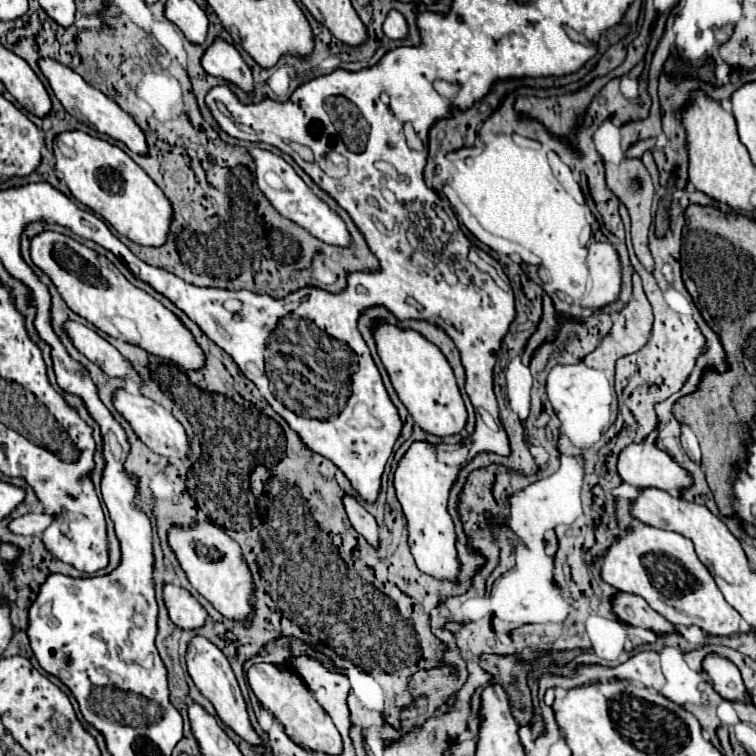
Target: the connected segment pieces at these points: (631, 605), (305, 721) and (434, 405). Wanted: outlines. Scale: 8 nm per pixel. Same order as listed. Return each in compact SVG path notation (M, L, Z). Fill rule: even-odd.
M618 591L610 597L610 605L612 605L612 611L620 619L624 619L636 627L644 627L654 633L672 631L672 625L662 615L658 615L654 609L650 609L642 597L634 595L634 593Z
M254 663L246 671L246 679L258 701L274 713L274 717L284 725L286 733L300 745L322 751L322 753L340 753L342 751L342 739L336 731L332 719L324 713L324 709L316 703L314 695L292 675L288 669L280 669L272 663Z
M384 319L374 321L372 335L376 341L378 357L384 363L400 401L404 403L416 425L440 437L458 433L466 425L468 415L452 367L448 365L442 351L418 331L402 329Z

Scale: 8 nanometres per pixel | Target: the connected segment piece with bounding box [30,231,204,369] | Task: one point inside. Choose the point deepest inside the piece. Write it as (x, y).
(92, 287)

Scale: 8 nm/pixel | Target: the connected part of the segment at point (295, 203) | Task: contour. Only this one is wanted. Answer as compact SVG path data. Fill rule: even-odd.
M250 149L250 153L256 159L256 183L262 189L262 193L270 199L270 203L280 211L280 215L302 225L324 243L330 243L330 245L350 243L350 235L344 221L306 187L306 183L296 175L296 171L282 157L272 155L270 151L262 151L262 149Z

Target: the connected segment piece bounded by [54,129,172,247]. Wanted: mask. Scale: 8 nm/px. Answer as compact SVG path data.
M70 129L54 137L54 157L56 169L64 175L72 195L82 205L102 215L102 219L106 219L120 235L140 245L156 247L164 243L172 217L172 205L128 153L100 137Z

